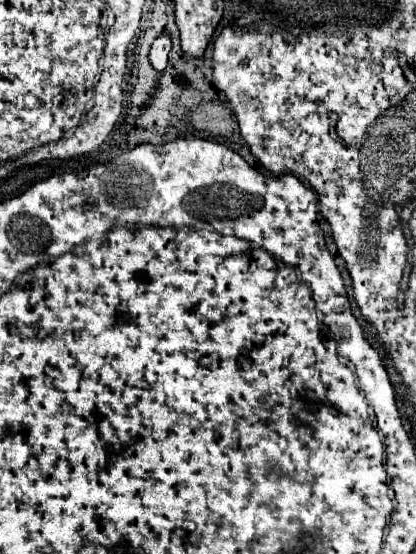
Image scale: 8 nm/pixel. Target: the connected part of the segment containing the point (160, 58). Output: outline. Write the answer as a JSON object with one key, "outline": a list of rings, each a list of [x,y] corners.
{"outline":[[[164,34],[154,40],[154,44],[152,44],[152,48],[150,48],[150,64],[152,64],[154,70],[162,72],[162,70],[166,68],[170,48],[172,48],[172,42],[170,42],[170,38],[164,36]]]}

